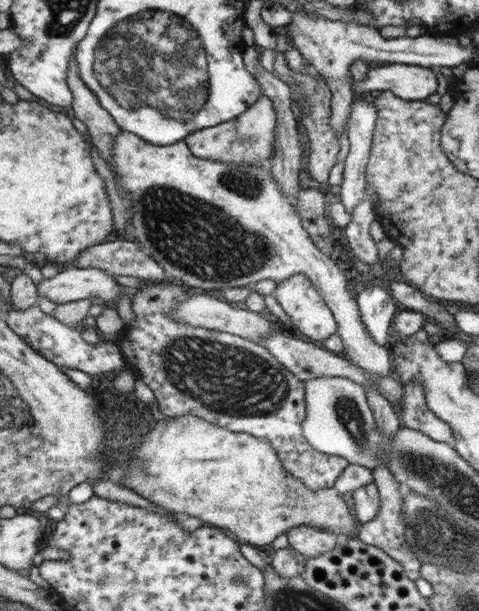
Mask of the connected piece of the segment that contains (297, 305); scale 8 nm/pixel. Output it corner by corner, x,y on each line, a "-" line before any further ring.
293,274
286,280
277,283
275,297
295,326
292,333
318,344
332,334
338,334
339,325
336,322
334,311
327,305
323,296
320,296
318,288
305,274

